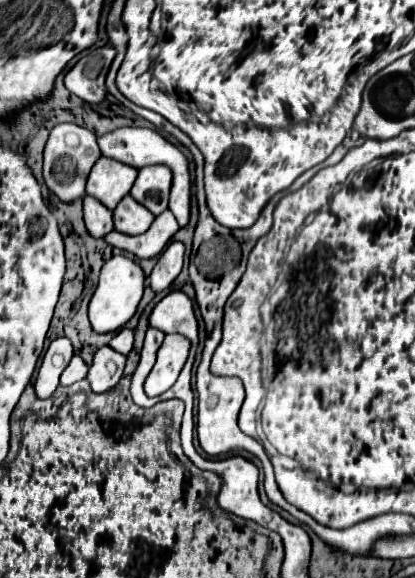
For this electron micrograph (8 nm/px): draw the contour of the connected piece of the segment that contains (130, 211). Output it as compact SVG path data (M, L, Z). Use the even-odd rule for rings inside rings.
M131 196L123 198L123 202L119 202L113 214L115 214L115 230L131 236L147 232L155 220L155 216L143 204L135 202Z

